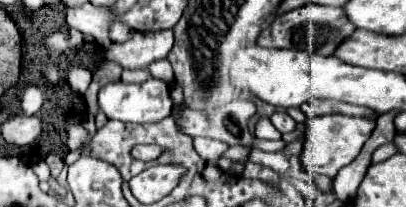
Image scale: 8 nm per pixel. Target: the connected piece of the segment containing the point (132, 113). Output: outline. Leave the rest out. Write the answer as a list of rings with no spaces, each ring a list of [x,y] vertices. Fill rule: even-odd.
[[[147,79],[143,83],[109,83],[99,91],[99,107],[109,119],[119,119],[125,123],[155,123],[171,113],[173,101],[169,95],[169,85],[161,79]]]

